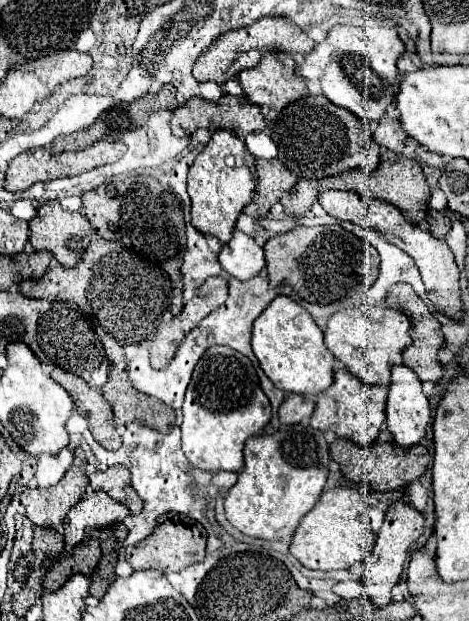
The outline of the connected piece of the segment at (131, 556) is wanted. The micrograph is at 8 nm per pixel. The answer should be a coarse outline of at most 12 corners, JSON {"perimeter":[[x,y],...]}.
{"perimeter":[[162,515],[126,549],[134,569],[182,571],[204,559],[206,529]]}

